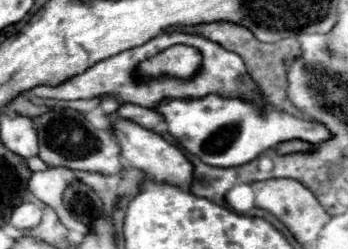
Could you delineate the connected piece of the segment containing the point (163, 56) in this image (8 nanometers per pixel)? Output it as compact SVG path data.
M174 45L172 49L166 49L164 53L158 53L156 57L140 63L136 75L144 79L160 77L160 75L188 79L198 73L200 61L202 61L200 51L196 51L194 47Z

